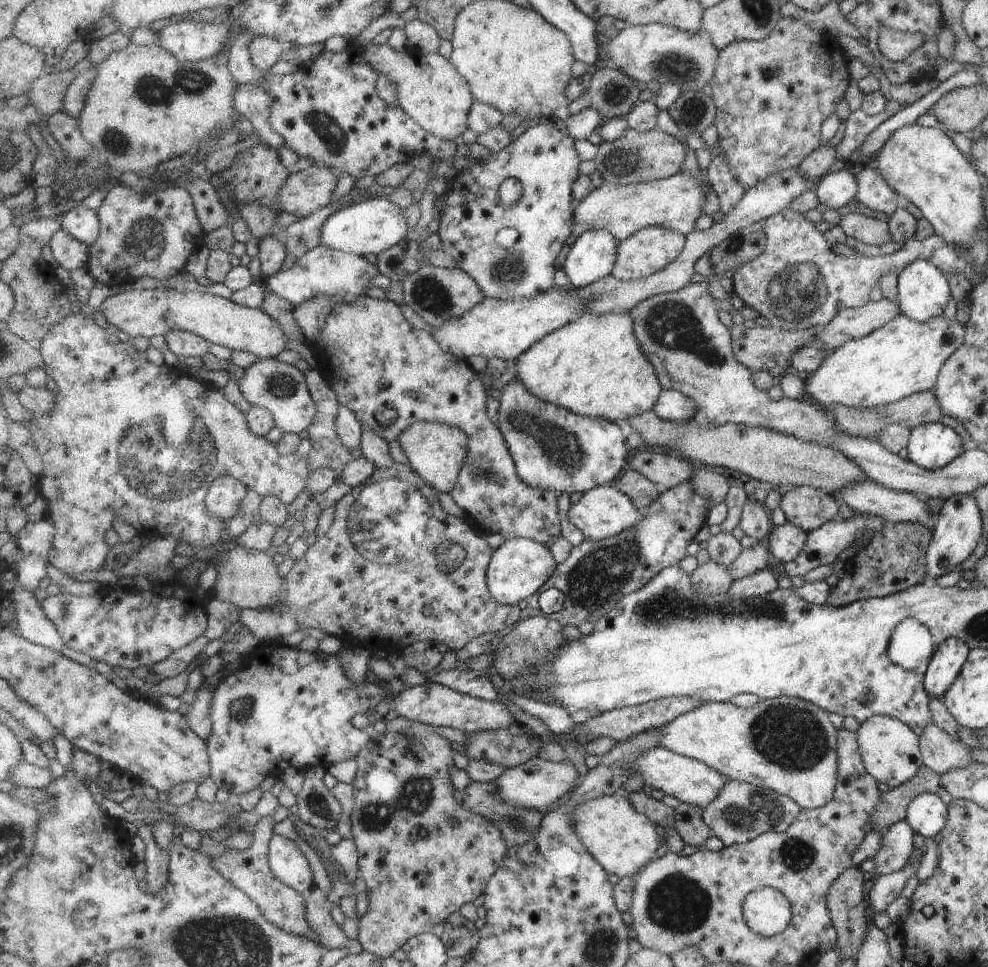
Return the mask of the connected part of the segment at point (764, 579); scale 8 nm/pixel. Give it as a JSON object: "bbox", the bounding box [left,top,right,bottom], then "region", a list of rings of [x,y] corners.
{"bbox":[728,568,777,599],"region":[[[763,568],[753,575],[736,579],[732,582],[732,587],[728,589],[728,596],[731,599],[757,598],[764,596],[766,593],[776,590],[777,579],[773,576],[773,572],[769,568]]]}

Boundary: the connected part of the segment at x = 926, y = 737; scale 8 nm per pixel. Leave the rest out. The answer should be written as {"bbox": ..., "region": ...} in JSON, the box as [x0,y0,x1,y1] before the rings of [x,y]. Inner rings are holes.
{"bbox":[918,722,971,776],"region":[[[931,722],[918,737],[921,763],[932,772],[941,776],[952,769],[964,768],[971,760],[970,748],[953,740]]]}

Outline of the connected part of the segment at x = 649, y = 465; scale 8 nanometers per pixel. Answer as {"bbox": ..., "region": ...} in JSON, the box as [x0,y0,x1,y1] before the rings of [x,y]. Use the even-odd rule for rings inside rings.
{"bbox":[627,449,695,494],"region":[[[658,449],[656,452],[639,452],[636,456],[633,455],[627,468],[651,480],[661,494],[692,481],[695,464],[682,457],[667,456],[665,451]]]}

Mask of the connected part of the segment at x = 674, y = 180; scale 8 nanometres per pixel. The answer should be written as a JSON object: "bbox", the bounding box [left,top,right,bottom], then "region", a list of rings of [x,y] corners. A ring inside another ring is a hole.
{"bbox":[572,172,706,241],"region":[[[683,172],[667,179],[649,183],[617,185],[604,182],[589,197],[576,203],[574,226],[572,227],[574,234],[579,238],[579,236],[585,235],[588,231],[606,229],[620,241],[625,241],[642,229],[658,225],[677,230],[687,237],[694,232],[695,226],[697,226],[697,219],[703,212],[703,206],[706,202],[706,188],[701,186],[702,184],[695,177],[685,175]]]}

